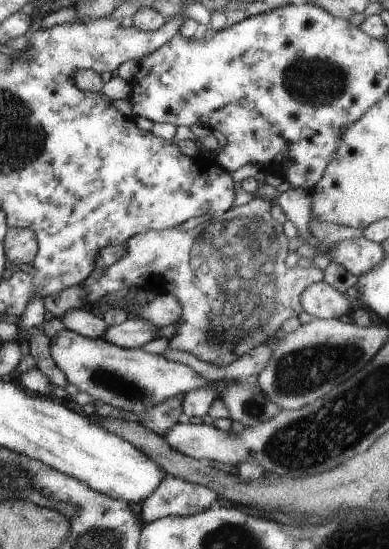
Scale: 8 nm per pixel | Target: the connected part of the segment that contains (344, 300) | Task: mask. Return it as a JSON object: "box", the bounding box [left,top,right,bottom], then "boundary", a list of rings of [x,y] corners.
{"box":[300,281,353,319],"boundary":[[[325,281],[310,284],[300,296],[302,310],[318,319],[338,319],[353,312],[353,299]]]}

